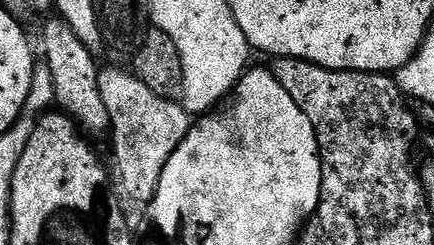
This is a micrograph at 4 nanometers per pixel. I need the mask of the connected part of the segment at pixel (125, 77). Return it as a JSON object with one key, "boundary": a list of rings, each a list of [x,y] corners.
{"boundary":[[[104,67],[98,77],[98,89],[108,110],[112,151],[116,154],[116,171],[124,191],[136,203],[151,204],[166,161],[188,135],[190,116],[177,100],[158,97],[135,74],[116,67]]]}

